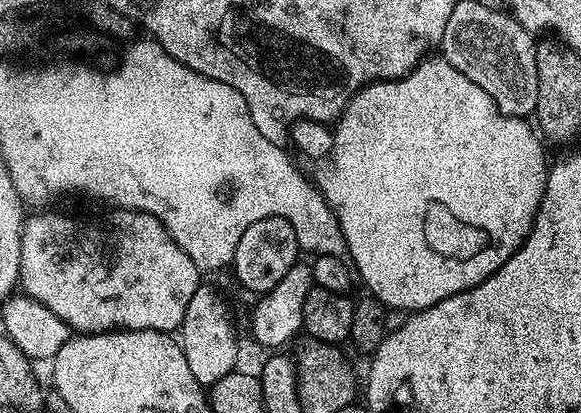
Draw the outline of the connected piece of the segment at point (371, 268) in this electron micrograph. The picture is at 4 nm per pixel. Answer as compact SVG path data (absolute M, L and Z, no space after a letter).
M440 56L421 58L403 78L368 83L346 101L343 113L335 126L333 144L337 148L353 147L350 148L349 154L332 159L333 182L320 187L319 194L323 202L333 209L332 217L341 230L347 258L356 277L361 277L362 284L369 289L366 291L376 298L382 307L389 309L390 306L393 310L405 310L404 312L425 310L439 300L458 294L460 290L467 290L470 286L477 285L482 278L494 274L517 249L529 232L543 193L543 179L547 174L547 161L545 162L544 156L541 155L541 146L533 139L533 134L525 122L528 121L524 117L502 114L491 100L491 96L483 92L483 88L467 80L463 72L456 70L449 61Z

